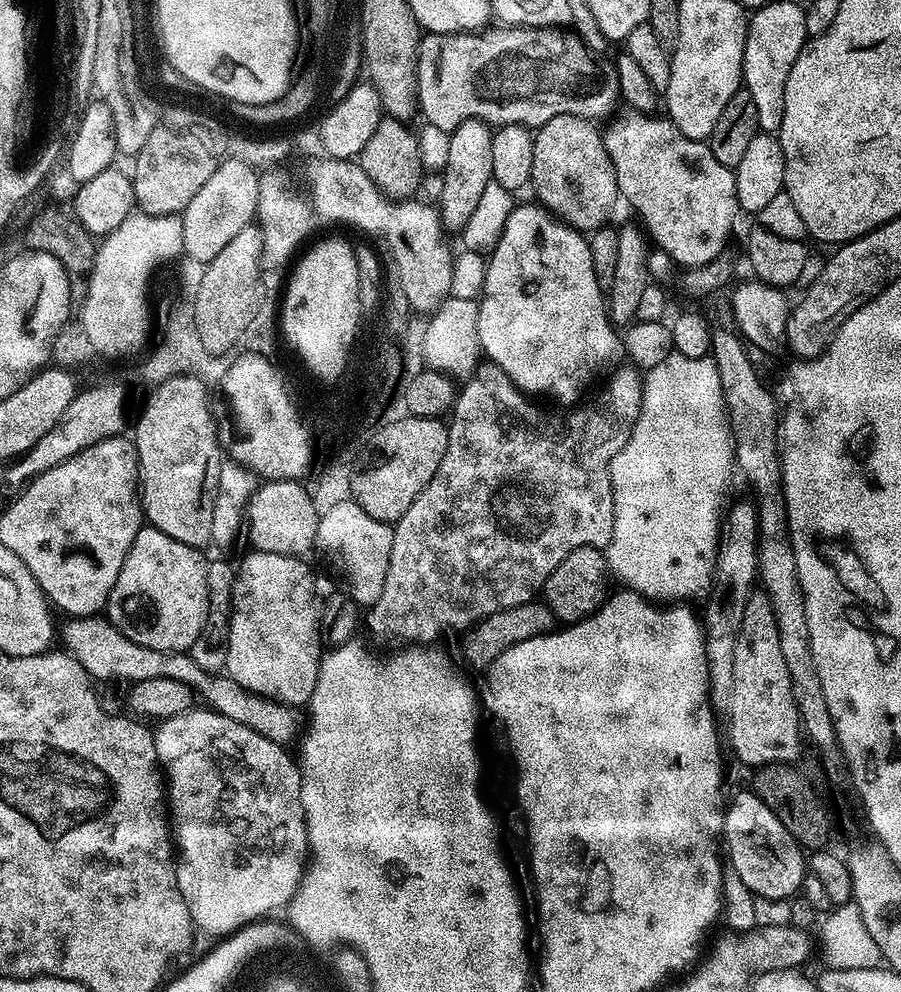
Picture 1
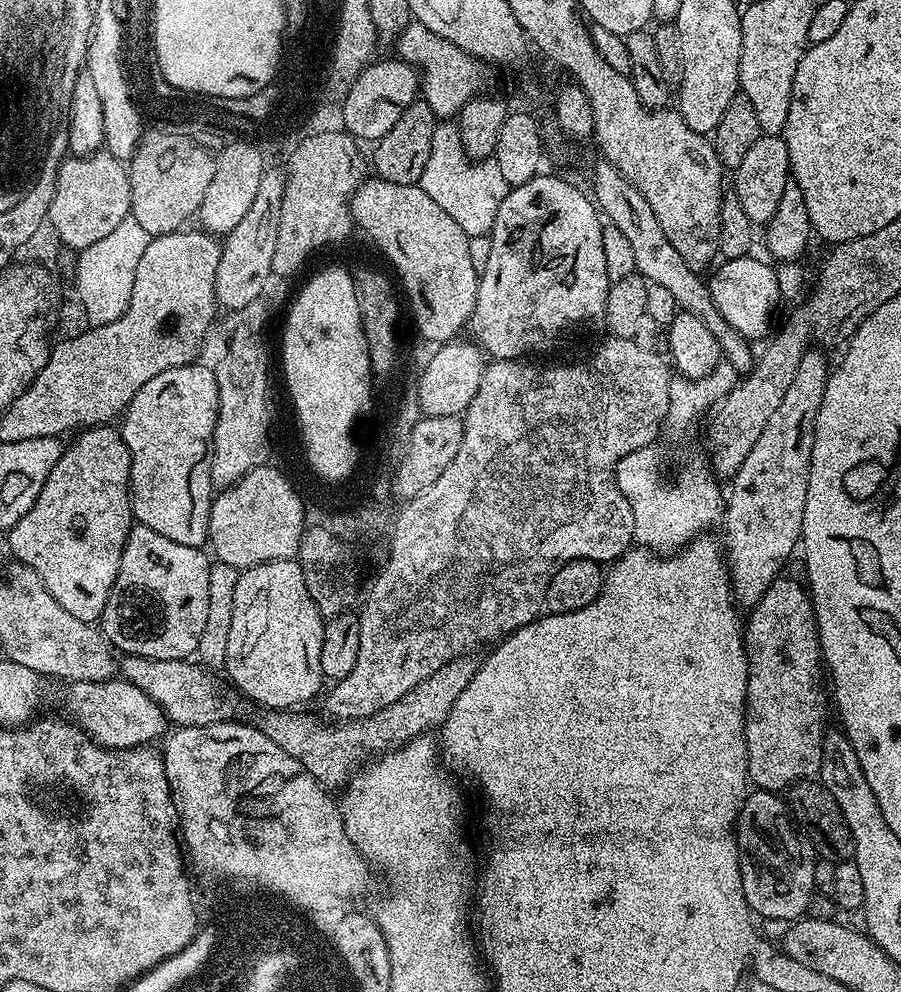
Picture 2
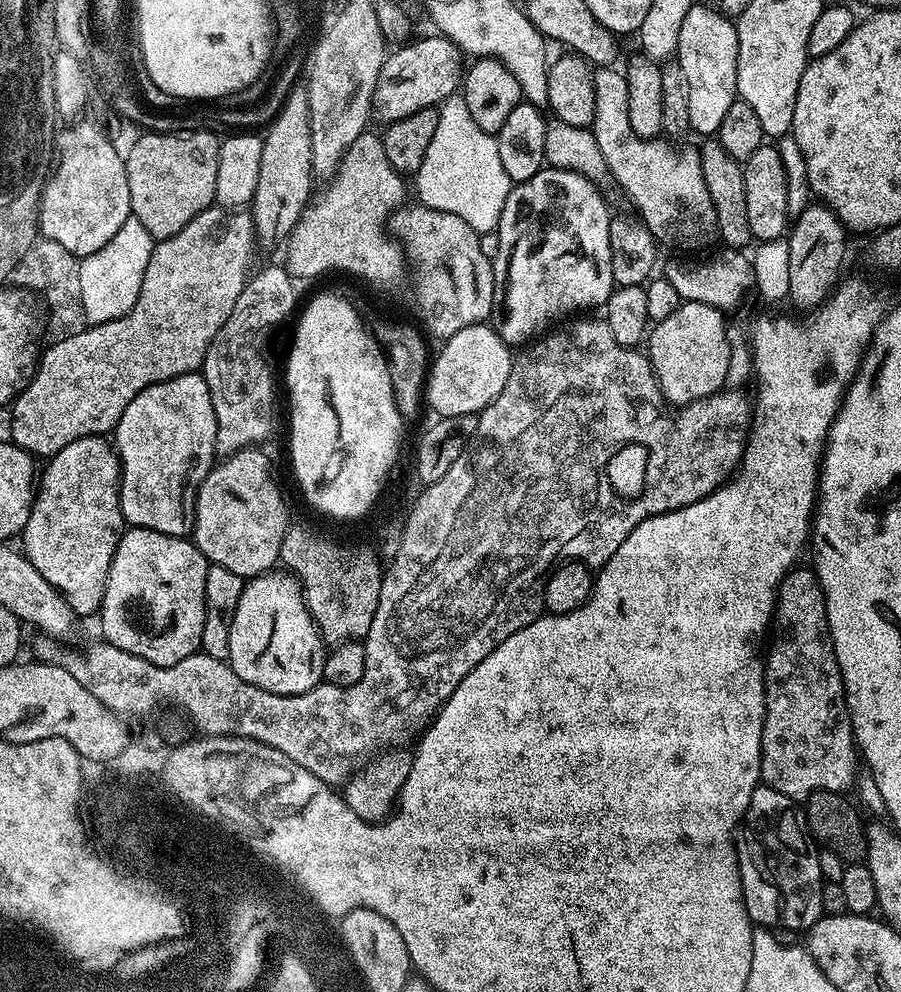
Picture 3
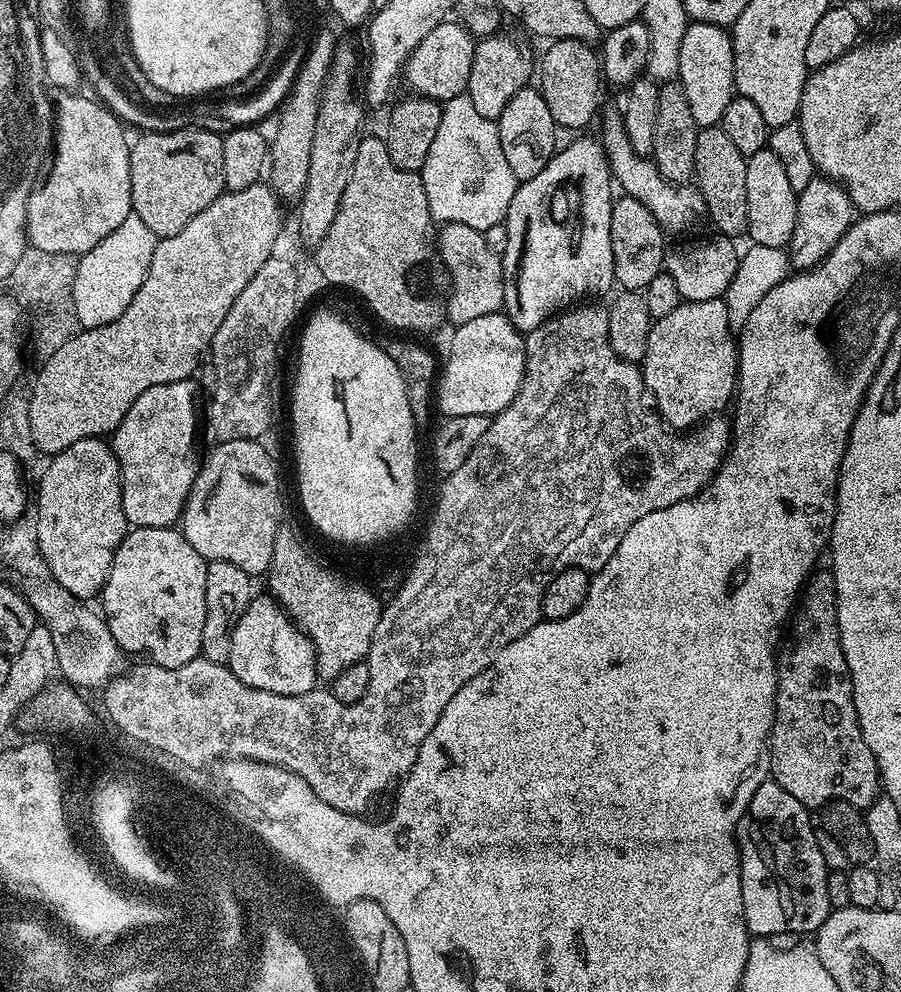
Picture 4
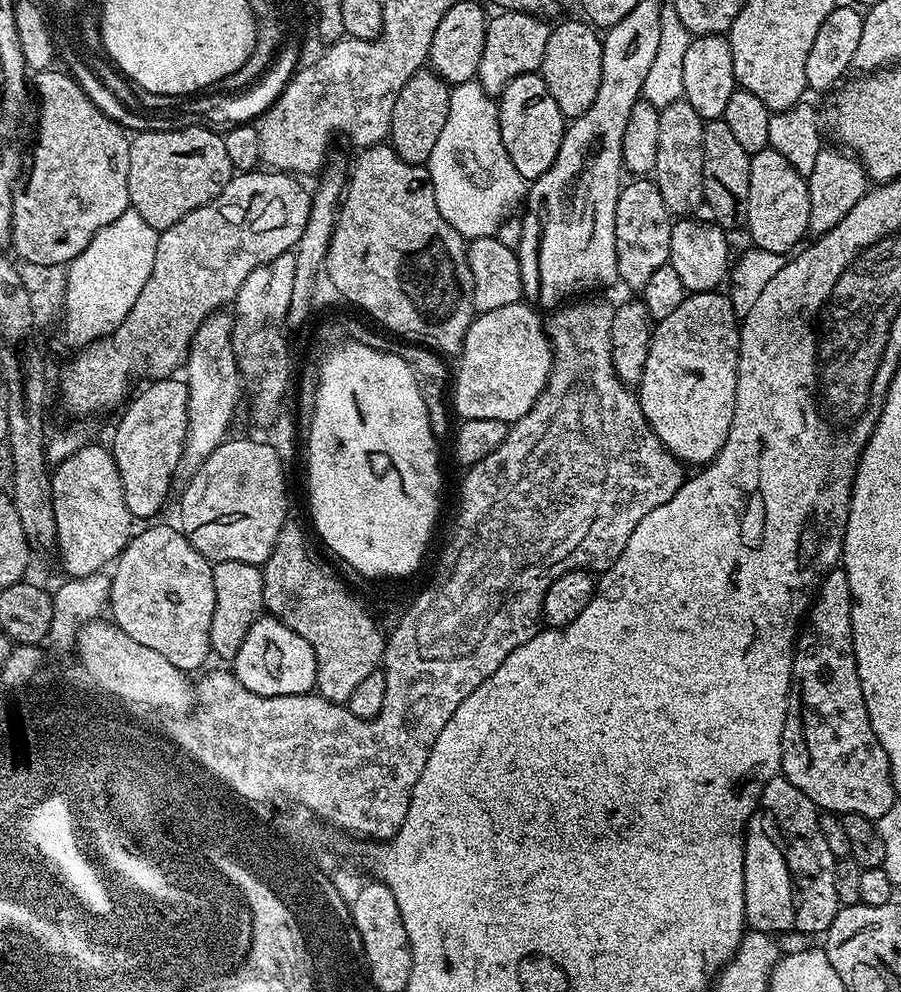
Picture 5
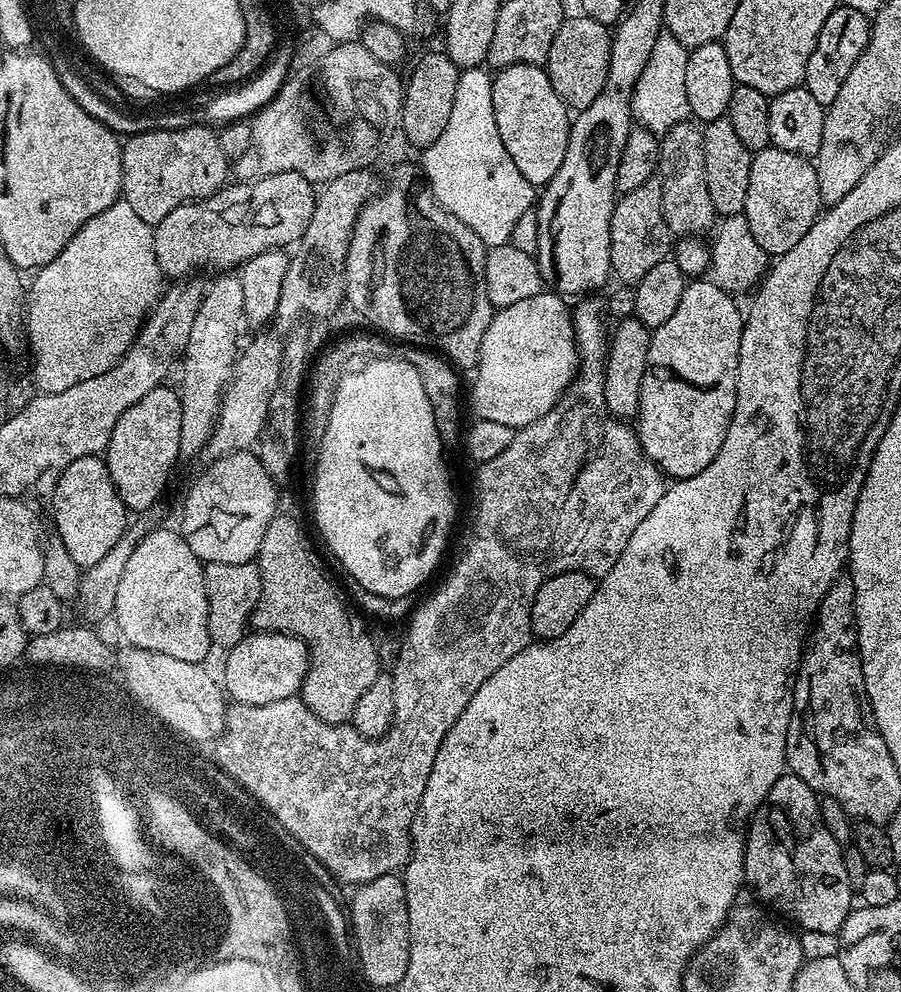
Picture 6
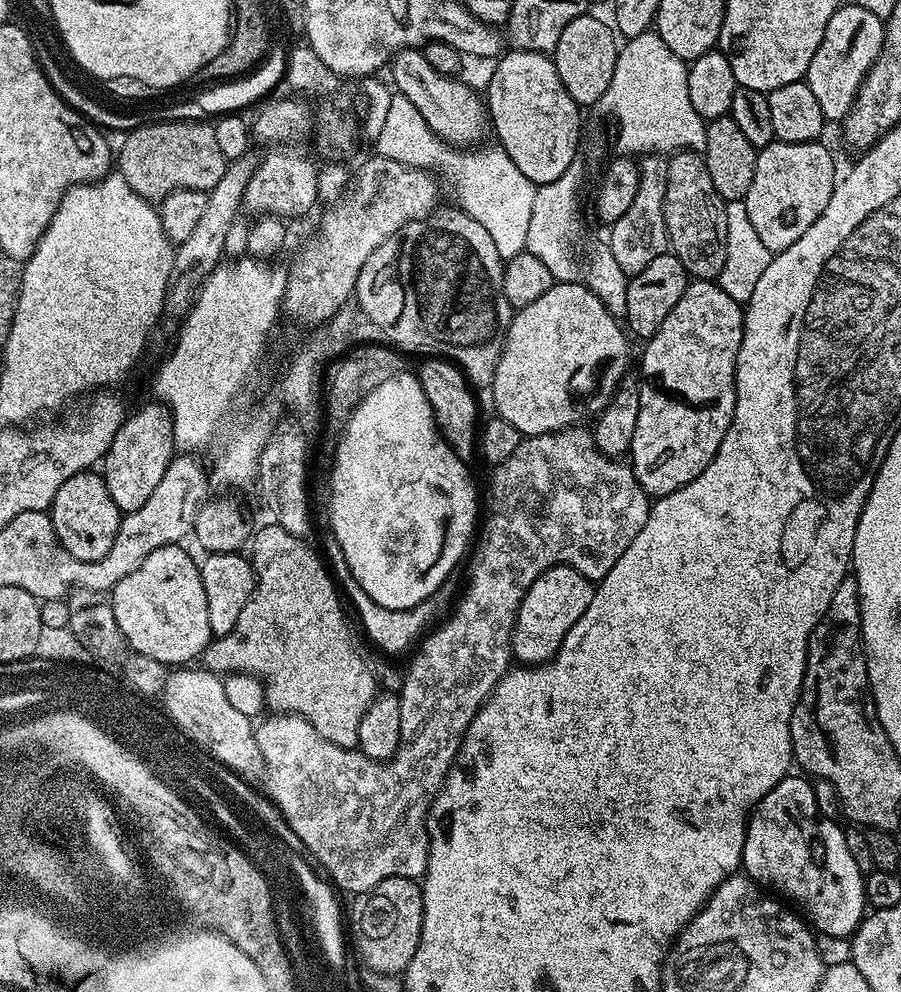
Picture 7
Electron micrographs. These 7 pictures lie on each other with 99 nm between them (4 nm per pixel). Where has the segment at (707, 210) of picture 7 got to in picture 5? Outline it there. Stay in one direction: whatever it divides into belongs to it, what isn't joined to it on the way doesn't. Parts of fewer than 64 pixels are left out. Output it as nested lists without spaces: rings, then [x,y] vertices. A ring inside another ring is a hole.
[[[683,98],[660,109],[658,118],[658,158],[654,179],[660,188],[662,202],[676,218],[688,218],[696,207],[704,204],[704,151],[702,130],[706,121]]]

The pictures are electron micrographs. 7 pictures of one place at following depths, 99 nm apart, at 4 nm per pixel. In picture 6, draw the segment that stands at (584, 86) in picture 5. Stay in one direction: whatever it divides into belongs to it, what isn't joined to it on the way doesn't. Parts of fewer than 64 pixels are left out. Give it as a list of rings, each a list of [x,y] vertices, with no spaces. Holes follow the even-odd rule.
[[[583,14],[575,15],[569,15],[562,26],[558,26],[558,34],[554,34],[554,43],[550,45],[546,71],[558,98],[562,98],[569,109],[579,110],[590,106],[590,102],[602,94],[602,86],[606,86],[612,38],[609,25]]]

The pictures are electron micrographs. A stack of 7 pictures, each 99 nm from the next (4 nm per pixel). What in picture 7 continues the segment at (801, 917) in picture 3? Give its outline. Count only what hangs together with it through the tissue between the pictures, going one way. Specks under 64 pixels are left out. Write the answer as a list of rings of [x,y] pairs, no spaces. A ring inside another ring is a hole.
[[[795,774],[785,776],[776,783],[774,790],[770,790],[756,803],[751,816],[748,817],[744,834],[742,868],[748,879],[755,880],[765,889],[773,888],[773,890],[768,889],[773,893],[781,892],[776,894],[783,897],[785,901],[793,900],[788,902],[799,909],[803,919],[819,935],[834,934],[851,937],[866,915],[865,873],[858,870],[858,862],[854,862],[850,854],[850,846],[846,846],[845,829],[839,828],[836,820],[826,818],[820,813],[818,798],[814,794],[812,784],[803,775],[800,776]]]

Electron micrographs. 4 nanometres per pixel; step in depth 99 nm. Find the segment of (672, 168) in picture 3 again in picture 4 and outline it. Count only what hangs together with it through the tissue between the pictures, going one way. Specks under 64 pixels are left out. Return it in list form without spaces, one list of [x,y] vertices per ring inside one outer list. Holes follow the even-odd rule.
[[[619,111],[612,112],[605,118],[602,143],[615,183],[619,187],[621,184],[624,187],[621,189],[627,195],[638,198],[638,202],[642,202],[642,206],[646,206],[646,210],[654,214],[654,218],[665,233],[684,232],[687,228],[694,227],[700,219],[702,221],[705,219],[704,199],[699,190],[692,186],[677,186],[670,183],[660,176],[659,170],[651,159],[639,156],[634,146],[630,146],[630,138],[624,129],[624,118]]]

